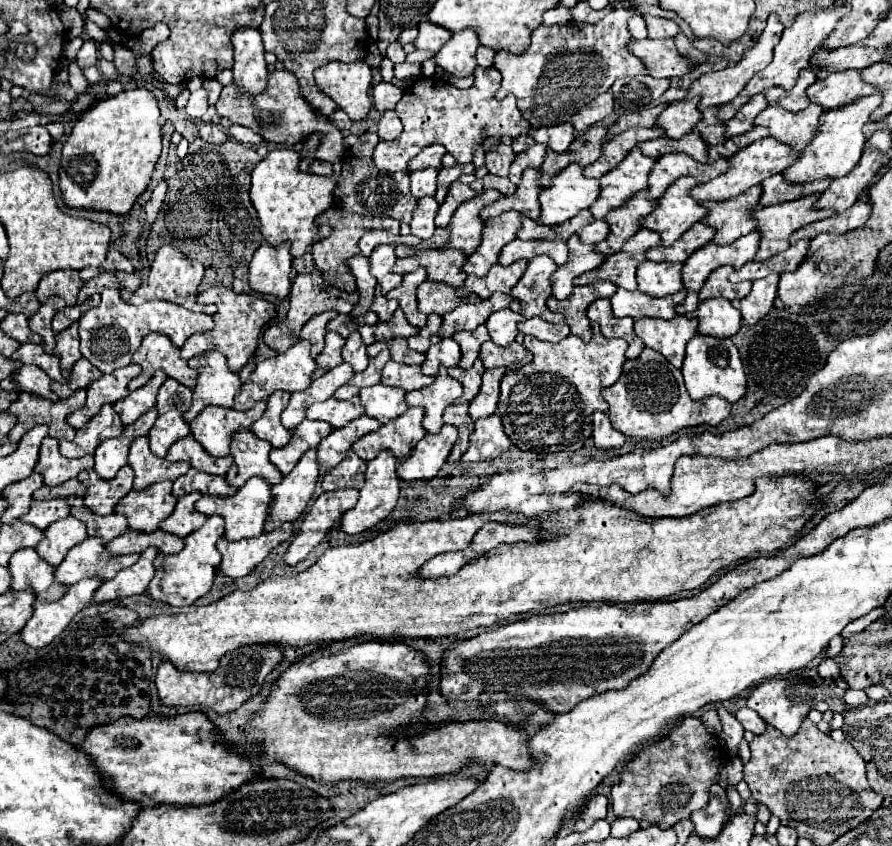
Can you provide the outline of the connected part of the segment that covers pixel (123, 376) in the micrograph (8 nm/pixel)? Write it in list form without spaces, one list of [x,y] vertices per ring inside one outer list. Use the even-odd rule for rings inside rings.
[[[126,365],[118,371],[112,371],[110,375],[102,375],[98,381],[94,381],[88,387],[88,399],[86,405],[78,411],[74,411],[66,421],[70,423],[70,427],[74,427],[76,431],[82,429],[106,403],[116,403],[118,399],[126,399],[128,397],[128,381],[140,375],[140,367],[138,365]]]

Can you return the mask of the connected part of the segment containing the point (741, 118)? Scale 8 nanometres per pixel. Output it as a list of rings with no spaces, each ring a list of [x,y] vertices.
[[[756,95],[750,103],[746,103],[726,125],[726,139],[734,137],[734,135],[742,135],[746,131],[750,131],[754,127],[754,117],[766,109],[768,101],[764,99],[764,95]]]

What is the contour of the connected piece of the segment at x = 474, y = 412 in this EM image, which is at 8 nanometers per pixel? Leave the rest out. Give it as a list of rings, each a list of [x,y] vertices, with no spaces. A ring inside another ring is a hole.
[[[506,367],[484,371],[480,393],[470,401],[470,407],[468,407],[468,415],[472,417],[472,421],[494,415],[496,405],[498,405],[498,393],[500,393],[500,379],[504,373],[506,373]]]

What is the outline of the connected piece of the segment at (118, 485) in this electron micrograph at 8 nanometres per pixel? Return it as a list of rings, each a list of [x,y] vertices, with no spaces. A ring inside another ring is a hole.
[[[122,467],[116,475],[116,479],[112,481],[104,481],[100,479],[92,469],[90,471],[82,471],[78,475],[78,481],[86,485],[86,495],[84,495],[84,505],[94,511],[96,515],[110,515],[114,513],[116,503],[132,491],[132,481],[134,481],[134,473],[130,471],[130,467]]]

